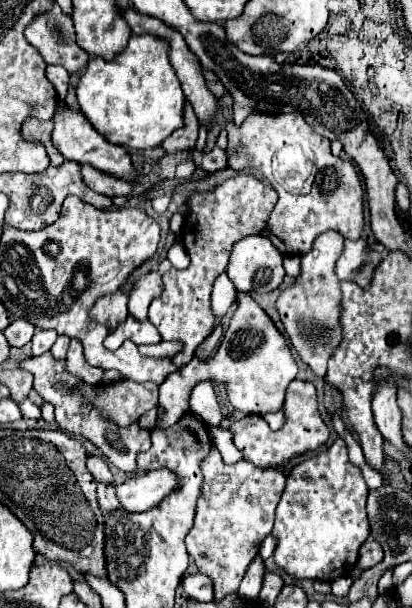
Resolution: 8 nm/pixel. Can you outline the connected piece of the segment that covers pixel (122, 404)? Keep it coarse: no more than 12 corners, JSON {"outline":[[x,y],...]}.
{"outline":[[157,383],[79,385],[121,427],[157,405]]}

